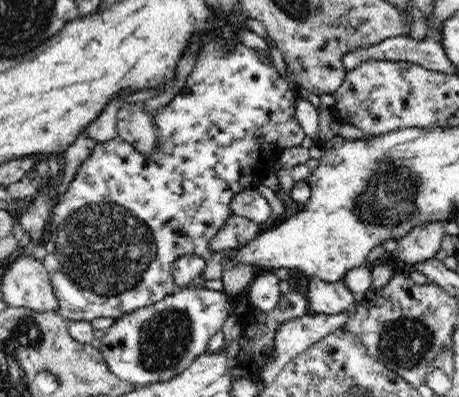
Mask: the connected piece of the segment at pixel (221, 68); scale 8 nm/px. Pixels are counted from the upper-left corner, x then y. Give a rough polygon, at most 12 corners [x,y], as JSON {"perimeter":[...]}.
{"perimeter":[[207,40],[148,158],[53,202],[57,312],[118,319],[209,260],[306,134],[271,59]]}

